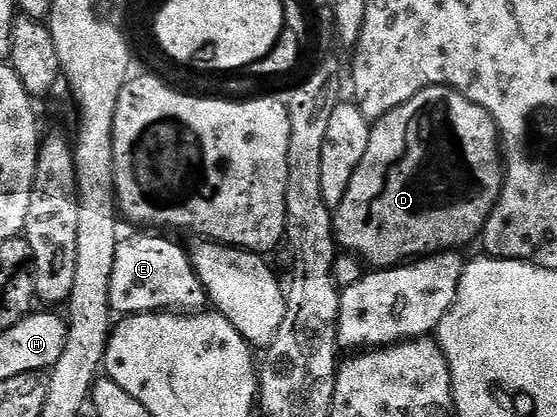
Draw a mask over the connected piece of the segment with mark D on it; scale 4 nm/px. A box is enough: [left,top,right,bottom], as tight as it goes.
[332,87,504,268]

